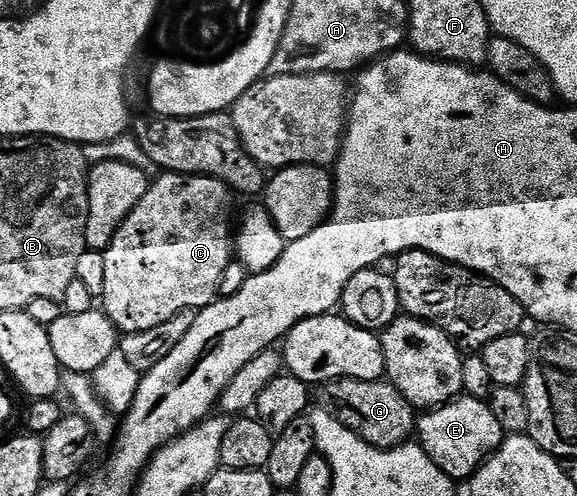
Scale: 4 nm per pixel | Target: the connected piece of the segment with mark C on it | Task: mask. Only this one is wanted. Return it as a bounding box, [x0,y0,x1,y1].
[99,173,234,335]

